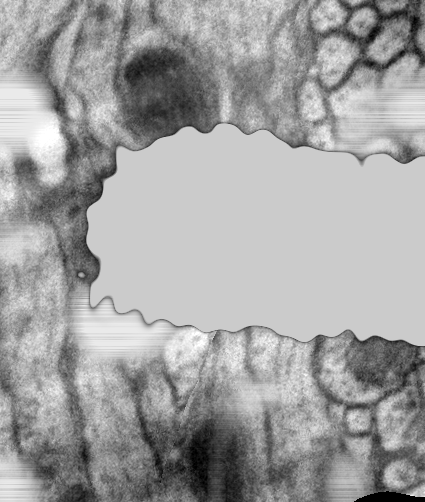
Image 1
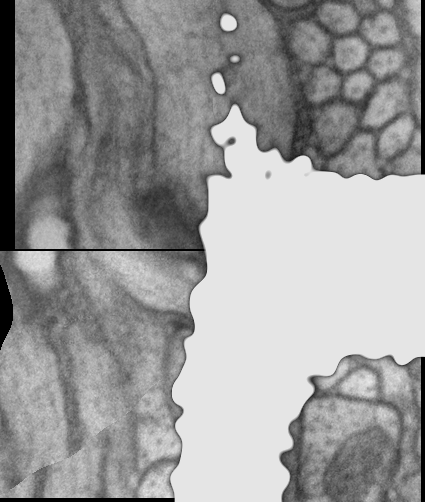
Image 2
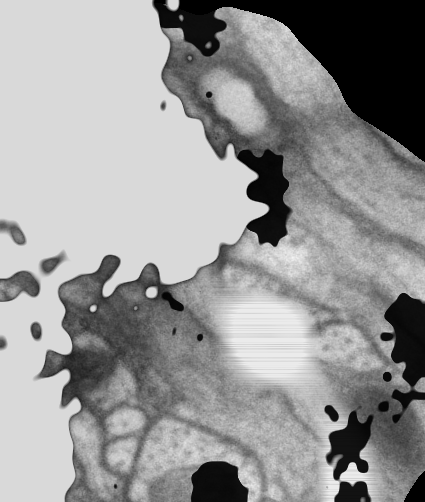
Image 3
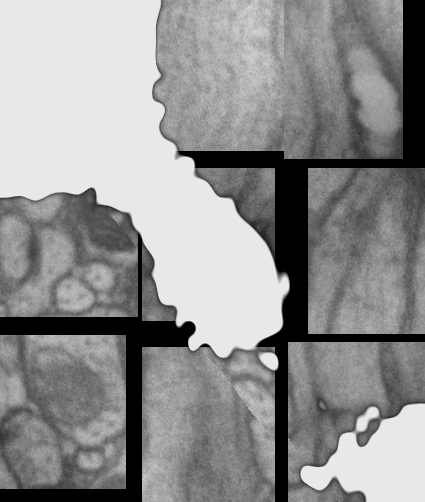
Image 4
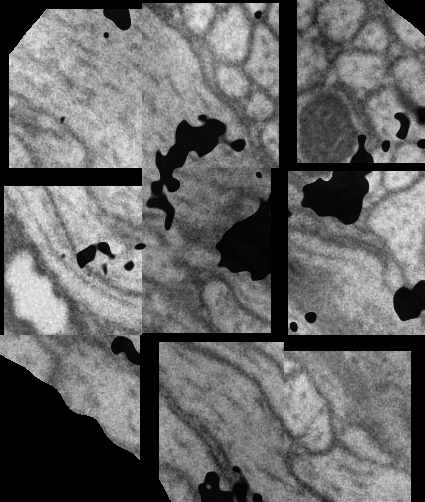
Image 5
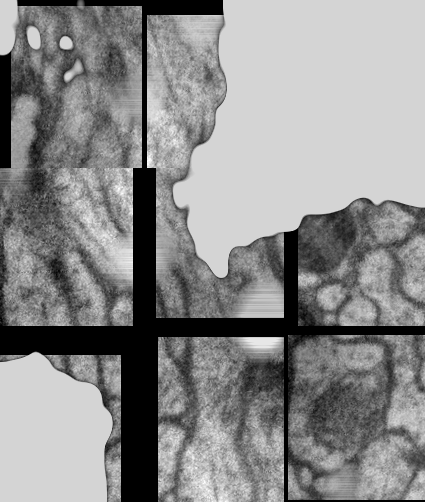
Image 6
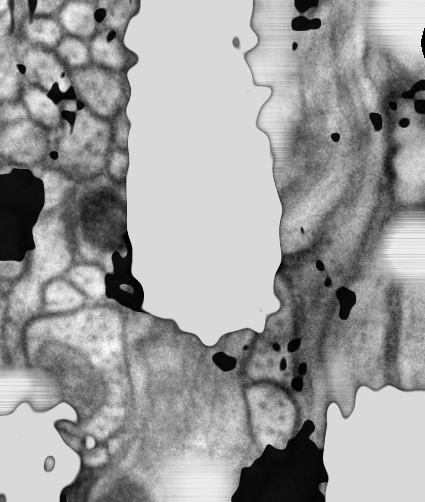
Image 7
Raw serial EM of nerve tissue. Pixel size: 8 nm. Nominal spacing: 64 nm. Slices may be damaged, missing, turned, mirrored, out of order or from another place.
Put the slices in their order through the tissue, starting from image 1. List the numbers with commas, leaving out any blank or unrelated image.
1, 3, 2, 7, 5, 4, 6

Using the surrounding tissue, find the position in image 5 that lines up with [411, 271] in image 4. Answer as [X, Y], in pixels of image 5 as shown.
[135, 374]

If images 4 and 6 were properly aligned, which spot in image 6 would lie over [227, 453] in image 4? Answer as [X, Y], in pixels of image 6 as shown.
[208, 462]

